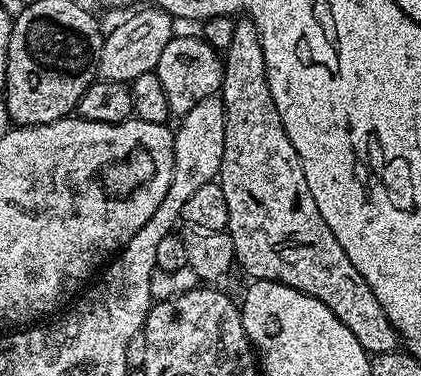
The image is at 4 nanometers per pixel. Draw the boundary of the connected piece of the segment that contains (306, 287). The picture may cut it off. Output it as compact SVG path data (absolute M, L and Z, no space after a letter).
M249 19L235 21L233 43L222 54L223 84L221 96L225 111L225 151L221 155L221 167L217 178L221 191L225 191L225 204L229 206L229 219L226 232L231 234L235 248L235 261L248 273L248 278L257 281L276 281L282 285L293 287L329 307L353 335L357 335L357 343L369 355L396 352L401 338L395 332L389 315L377 303L377 295L365 283L361 271L349 263L349 255L337 243L337 235L329 231L329 223L321 219L321 211L317 211L317 202L313 199L313 191L309 191L309 183L305 183L305 171L301 167L301 159L289 143L289 135L285 135L285 127L281 123L281 115L277 115L277 103L273 103L273 95L269 91L269 79L265 67L265 51L261 47L261 39L257 27Z

